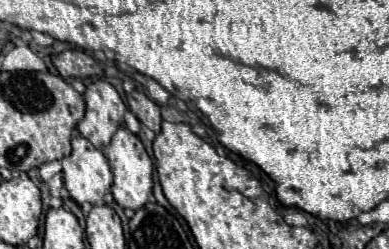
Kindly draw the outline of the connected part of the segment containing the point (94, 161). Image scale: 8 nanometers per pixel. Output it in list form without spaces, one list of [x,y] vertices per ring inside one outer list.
[[[75,135],[71,145],[71,155],[61,159],[63,183],[77,205],[101,205],[103,195],[109,193],[113,183],[111,165],[105,155],[85,137]]]

